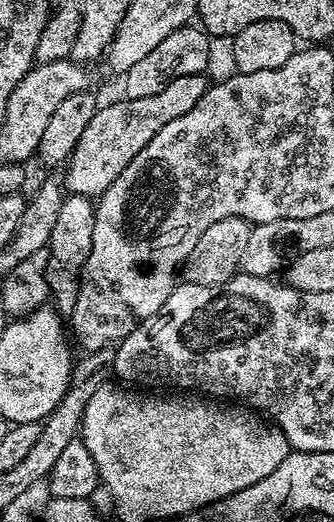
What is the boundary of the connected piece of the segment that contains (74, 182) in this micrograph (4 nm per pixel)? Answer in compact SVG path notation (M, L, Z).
M207 75L174 78L166 86L166 90L158 90L150 98L120 98L117 104L97 107L94 118L90 118L82 138L78 138L78 146L74 146L71 158L62 172L62 183L71 195L98 198L138 158L138 154L166 126L166 122L174 122L174 118L182 118L188 110L198 106L198 98L206 94L210 87Z

